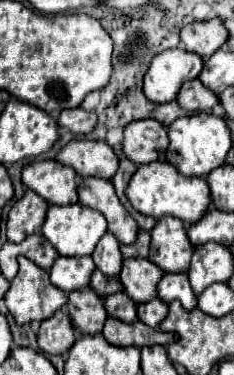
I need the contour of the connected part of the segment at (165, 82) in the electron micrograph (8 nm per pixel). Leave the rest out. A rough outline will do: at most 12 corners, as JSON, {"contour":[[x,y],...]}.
{"contour":[[185,49],[153,57],[143,93],[173,101],[197,79],[203,59]]}

